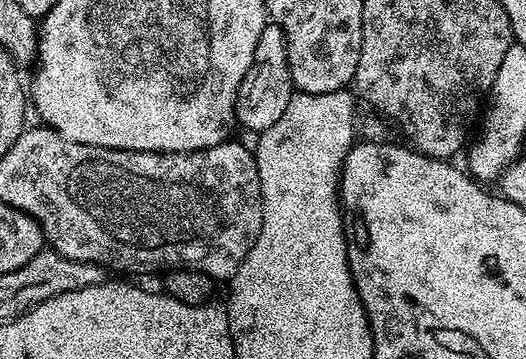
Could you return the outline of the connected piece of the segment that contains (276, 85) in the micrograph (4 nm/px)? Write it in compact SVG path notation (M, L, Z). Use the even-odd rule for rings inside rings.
M268 22L266 29L257 41L253 65L241 81L239 91L235 94L235 117L238 126L248 127L252 133L269 129L280 120L289 106L293 94L289 61L287 60L287 42L283 31L273 22Z

